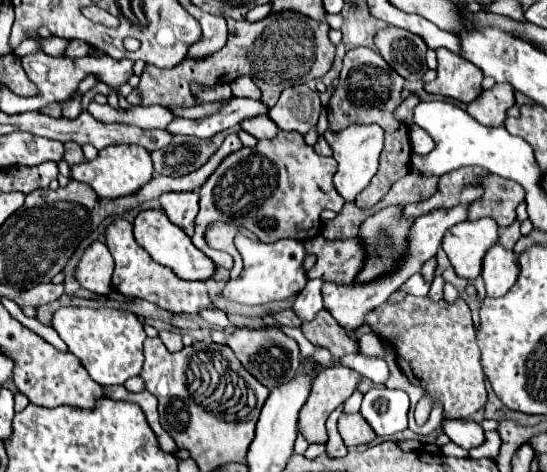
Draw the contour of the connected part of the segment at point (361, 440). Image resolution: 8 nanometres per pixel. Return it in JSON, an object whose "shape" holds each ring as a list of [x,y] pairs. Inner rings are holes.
{"shape":[[[359,412],[357,414],[341,414],[339,434],[341,434],[345,446],[369,444],[369,442],[373,442],[377,438],[373,428],[369,428],[367,420]]]}

